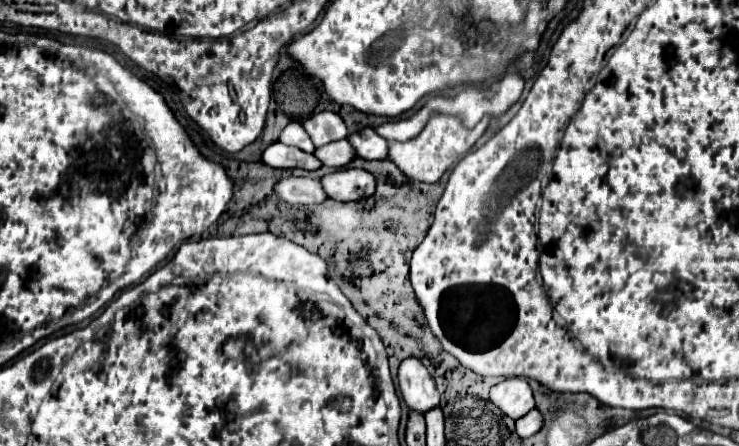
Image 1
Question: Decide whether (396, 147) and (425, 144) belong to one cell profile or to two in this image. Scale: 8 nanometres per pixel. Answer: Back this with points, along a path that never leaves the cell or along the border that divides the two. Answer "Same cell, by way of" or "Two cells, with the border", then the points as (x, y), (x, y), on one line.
Same cell, by way of (410, 150)

